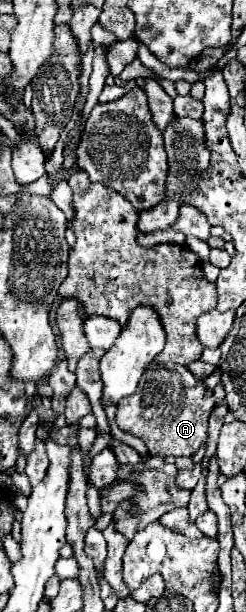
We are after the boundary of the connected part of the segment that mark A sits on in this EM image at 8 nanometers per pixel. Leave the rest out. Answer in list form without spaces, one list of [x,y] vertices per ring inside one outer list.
[[[151,362],[139,380],[137,392],[121,398],[117,404],[115,422],[123,432],[141,438],[151,456],[193,456],[207,440],[207,420],[211,410],[213,396],[205,394],[205,384],[185,366],[161,366]]]

